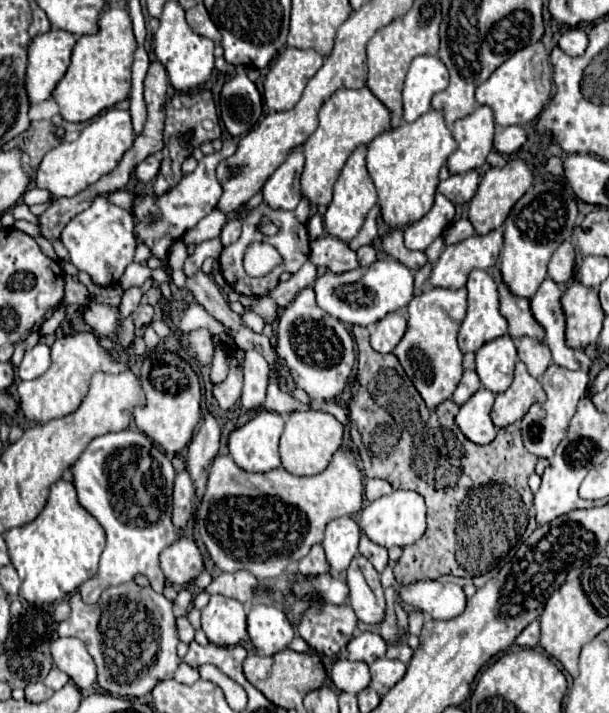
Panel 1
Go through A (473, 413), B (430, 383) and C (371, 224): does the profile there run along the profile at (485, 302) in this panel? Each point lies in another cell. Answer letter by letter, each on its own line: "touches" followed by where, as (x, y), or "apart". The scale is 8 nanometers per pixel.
A: apart
B: touches (462, 321)
C: apart

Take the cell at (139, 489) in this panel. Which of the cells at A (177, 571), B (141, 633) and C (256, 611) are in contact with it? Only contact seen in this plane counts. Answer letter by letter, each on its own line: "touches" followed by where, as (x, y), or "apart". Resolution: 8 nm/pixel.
A: touches (159, 557)
B: touches (101, 592)
C: apart

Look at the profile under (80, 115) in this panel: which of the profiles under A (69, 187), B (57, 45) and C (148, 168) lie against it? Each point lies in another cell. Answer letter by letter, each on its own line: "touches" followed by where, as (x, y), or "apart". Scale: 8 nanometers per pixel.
A: touches (98, 115)
B: touches (67, 68)
C: apart

